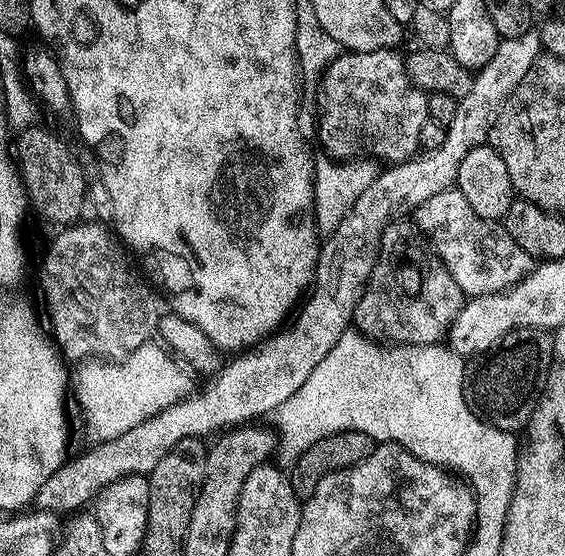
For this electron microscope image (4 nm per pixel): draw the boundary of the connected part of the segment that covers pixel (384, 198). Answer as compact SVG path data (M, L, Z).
M536 28L528 29L523 35L502 39L491 63L485 64L476 72L471 91L458 100L455 118L452 119L449 126L446 126L447 137L442 146L422 150L414 158L396 162L378 172L376 179L363 191L363 194L359 195L354 207L343 219L343 223L339 223L337 230L324 238L317 254L317 269L313 273L311 292L300 302L295 313L297 318L293 322L290 320L284 327L269 333L264 340L257 342L255 347L238 352L234 356L237 358L230 365L229 362L222 364L221 370L212 379L206 380L209 382L201 390L198 388L181 401L175 402L173 406L162 409L153 418L147 419L139 427L132 428L127 434L121 435L113 442L94 444L87 449L89 450L87 453L79 454L74 461L73 458L66 460L65 464L59 467L59 471L55 471L51 475L51 479L47 479L47 483L43 483L43 487L37 492L36 508L46 509L47 512L58 515L66 515L65 513L71 515L76 511L84 510L86 508L84 505L89 500L90 504L111 482L120 481L122 477L148 475L159 464L159 459L163 459L163 455L167 455L167 451L171 451L171 447L175 447L175 443L179 443L179 439L188 437L205 439L208 438L208 433L217 435L222 431L244 426L246 423L256 422L253 420L263 416L264 413L265 416L272 414L273 410L279 407L279 403L287 403L287 399L291 399L291 395L295 395L295 391L299 391L299 387L303 387L307 375L311 375L311 371L315 371L318 363L327 356L327 351L331 351L331 347L335 347L335 343L339 343L345 330L350 328L355 307L361 296L365 294L365 285L369 282L369 276L377 262L377 249L381 246L383 231L388 225L394 224L397 216L405 211L413 211L427 199L456 186L459 165L464 156L475 147L488 142L491 127L497 116L501 114L503 103L507 103L511 91L515 91L515 87L519 87L519 83L523 83L523 75L527 75L527 71L531 71L531 67L537 62L538 57L542 56L542 53L541 35Z

